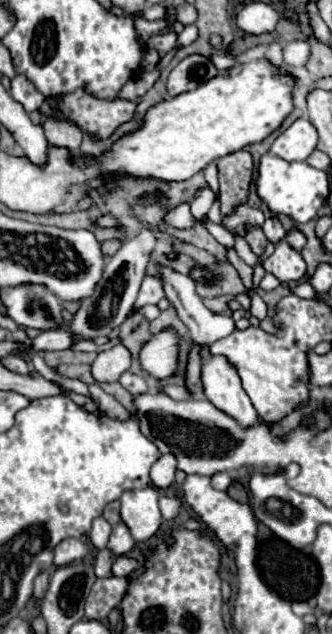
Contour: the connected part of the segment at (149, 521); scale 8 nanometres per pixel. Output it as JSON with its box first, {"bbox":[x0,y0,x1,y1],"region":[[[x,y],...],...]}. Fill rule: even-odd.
{"bbox":[121,486,161,542],"region":[[[153,486],[141,490],[127,490],[121,498],[121,520],[129,528],[135,542],[153,538],[161,526],[161,512],[157,504],[159,492]]]}

